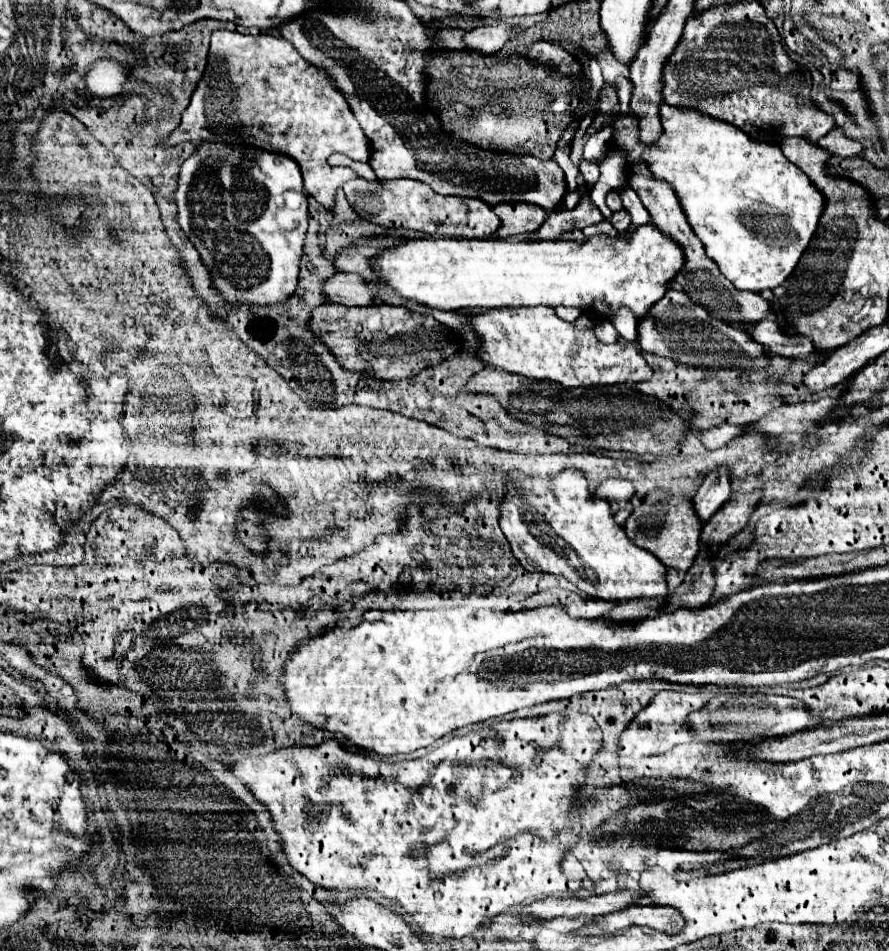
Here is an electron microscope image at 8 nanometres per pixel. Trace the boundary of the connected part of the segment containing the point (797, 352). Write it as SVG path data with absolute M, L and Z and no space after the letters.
M768 317L758 323L744 323L740 325L750 331L752 329L752 339L766 345L774 355L790 357L790 359L804 359L816 349L812 349L812 341L808 337L796 337L796 333L784 333L780 325L776 325L776 317Z

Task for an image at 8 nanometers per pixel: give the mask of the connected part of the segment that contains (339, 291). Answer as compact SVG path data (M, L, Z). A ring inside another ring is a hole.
M336 273L322 283L322 289L330 303L344 307L372 305L372 297L378 293L374 285L368 287L368 283L354 273Z

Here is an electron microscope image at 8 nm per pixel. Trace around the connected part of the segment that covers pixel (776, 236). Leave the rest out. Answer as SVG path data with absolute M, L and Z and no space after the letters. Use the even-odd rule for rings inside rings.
M666 103L660 107L660 119L664 135L656 145L648 147L638 141L638 119L634 115L616 117L616 133L612 137L612 143L628 151L630 163L646 161L656 179L664 179L674 187L692 231L704 243L708 257L716 261L720 271L734 283L736 289L762 293L766 289L782 285L794 273L800 257L808 249L818 229L820 217L826 209L826 197L822 191L812 185L800 167L788 163L778 145L752 139L748 133L728 125L726 121L716 121L698 109L680 109ZM760 207L762 211L770 213L746 215L746 211L760 211Z

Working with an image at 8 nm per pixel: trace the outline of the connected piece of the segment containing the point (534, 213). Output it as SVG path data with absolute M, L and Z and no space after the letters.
M496 205L494 213L500 217L500 229L496 231L498 239L508 239L512 235L528 235L540 229L548 219L548 213L536 205Z

